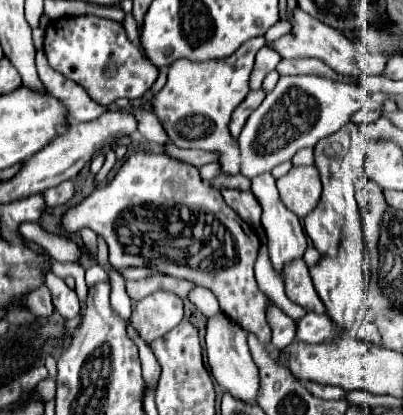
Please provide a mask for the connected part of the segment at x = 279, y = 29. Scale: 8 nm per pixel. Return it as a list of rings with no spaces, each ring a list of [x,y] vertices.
[[[279,21],[265,33],[264,38],[266,39],[266,42],[275,41],[288,33],[291,28],[291,21]]]

